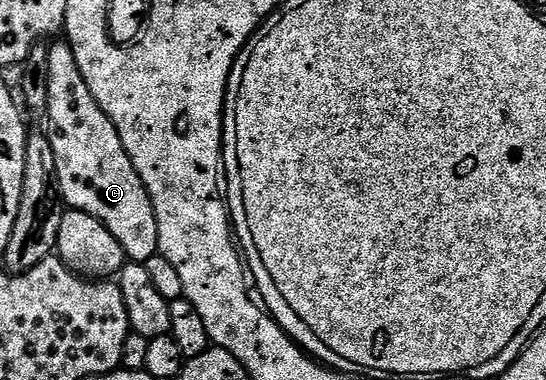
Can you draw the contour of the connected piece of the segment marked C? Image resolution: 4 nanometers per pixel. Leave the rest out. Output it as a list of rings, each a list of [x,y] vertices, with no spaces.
[[[56,41],[49,45],[49,104],[46,113],[46,120],[48,120],[46,133],[54,148],[56,175],[60,178],[60,196],[63,205],[97,218],[112,233],[114,240],[122,244],[125,255],[131,261],[146,264],[160,249],[158,220],[154,216],[150,196],[130,156],[126,156],[126,148],[122,148],[122,140],[114,124],[94,100],[90,88],[86,88],[86,80],[82,80],[82,72],[78,72],[78,60],[74,60],[71,46],[67,41]]]

